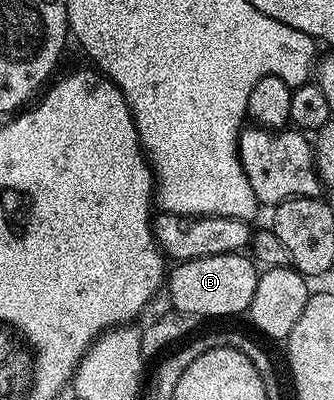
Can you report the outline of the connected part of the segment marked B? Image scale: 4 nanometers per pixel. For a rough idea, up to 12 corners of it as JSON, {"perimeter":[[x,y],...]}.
{"perimeter":[[232,252],[172,265],[172,311],[248,313],[259,268]]}

